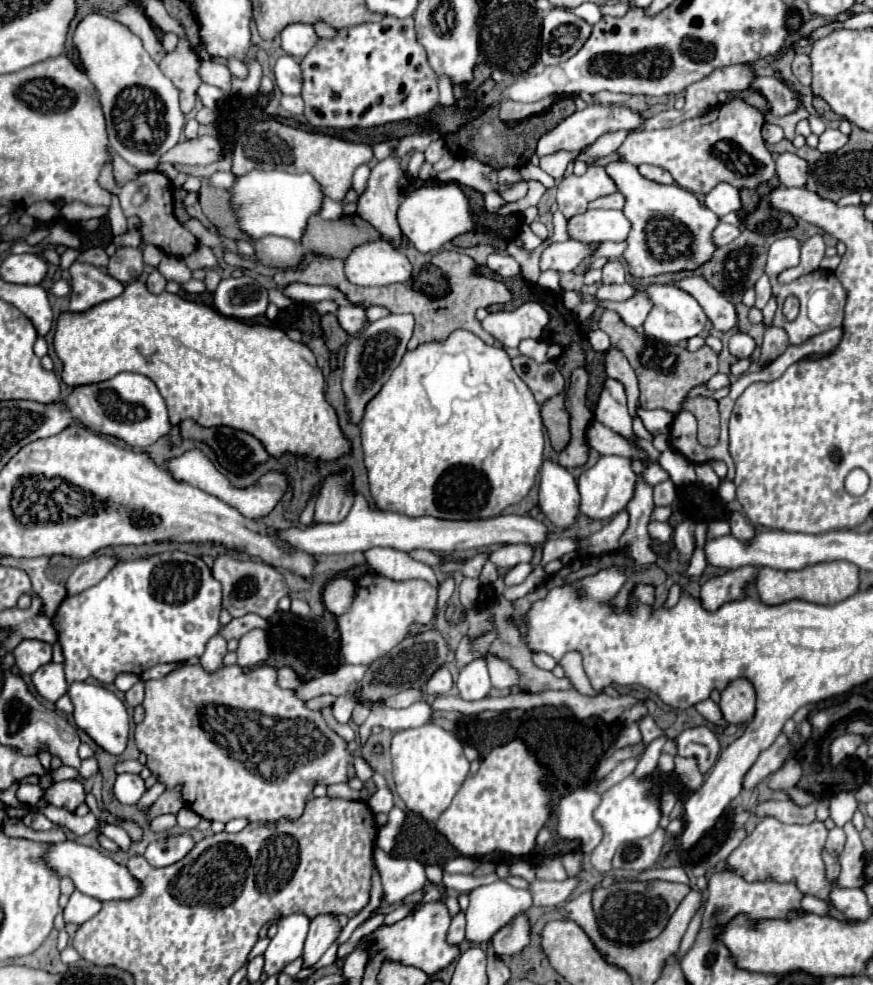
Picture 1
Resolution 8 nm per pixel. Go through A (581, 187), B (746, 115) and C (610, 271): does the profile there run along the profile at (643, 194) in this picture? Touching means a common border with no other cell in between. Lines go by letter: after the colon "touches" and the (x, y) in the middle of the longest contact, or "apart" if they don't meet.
A: touches (611, 178)
B: touches (688, 190)
C: touches (626, 266)

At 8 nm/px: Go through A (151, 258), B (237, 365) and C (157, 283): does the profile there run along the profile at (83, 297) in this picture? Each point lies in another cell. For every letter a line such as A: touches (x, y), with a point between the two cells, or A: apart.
A: apart
B: touches (99, 303)
C: apart

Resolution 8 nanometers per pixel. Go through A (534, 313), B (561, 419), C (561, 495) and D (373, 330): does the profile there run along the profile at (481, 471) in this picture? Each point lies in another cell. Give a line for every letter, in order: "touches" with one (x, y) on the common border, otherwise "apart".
A: touches (502, 346)
B: touches (540, 415)
C: touches (539, 472)
D: touches (381, 387)

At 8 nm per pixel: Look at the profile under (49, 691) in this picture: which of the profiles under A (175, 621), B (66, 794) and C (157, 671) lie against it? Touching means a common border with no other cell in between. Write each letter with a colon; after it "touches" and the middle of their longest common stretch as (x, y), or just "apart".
A: touches (64, 674)
B: apart
C: apart

